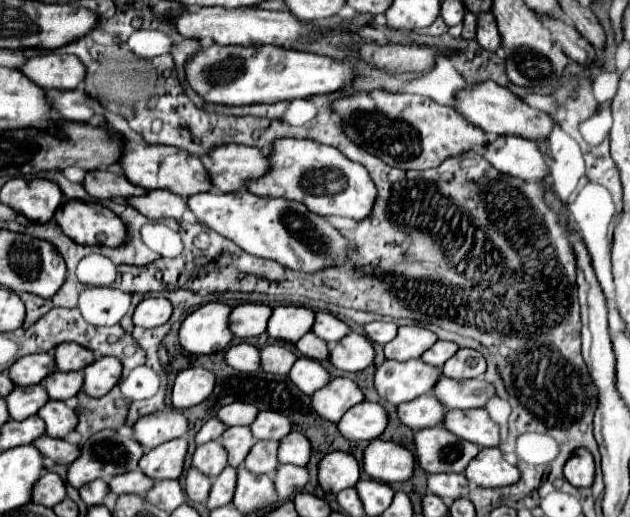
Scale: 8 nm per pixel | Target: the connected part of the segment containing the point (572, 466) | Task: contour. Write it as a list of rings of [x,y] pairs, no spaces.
[[[577,449],[577,453],[573,453],[573,457],[563,467],[565,479],[575,487],[591,487],[593,473],[595,473],[595,463],[593,455],[587,449]]]

